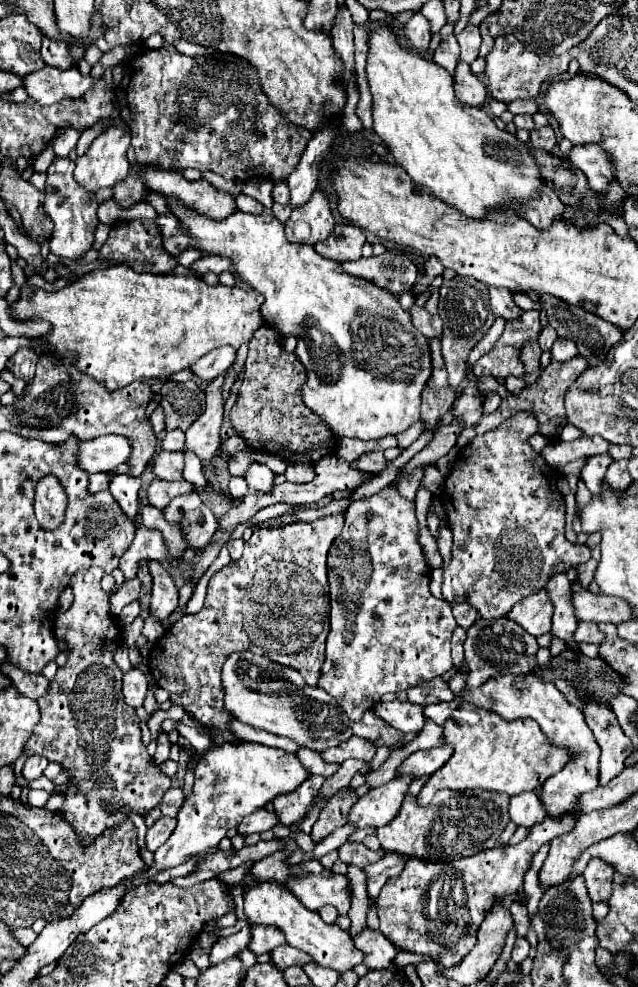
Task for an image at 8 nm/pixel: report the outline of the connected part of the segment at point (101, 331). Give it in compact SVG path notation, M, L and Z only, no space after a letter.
M116 264L106 270L92 270L90 274L78 278L56 292L44 292L34 286L26 286L20 300L12 306L12 314L18 320L28 320L30 316L40 316L52 322L52 332L48 336L36 338L36 346L50 346L52 352L74 350L78 352L78 368L96 380L104 382L106 388L118 390L134 380L144 378L168 378L184 368L190 368L198 358L220 346L240 348L250 342L254 332L266 324L260 314L264 296L252 288L236 286L208 286L198 276L174 276L174 274L138 274L126 264Z

